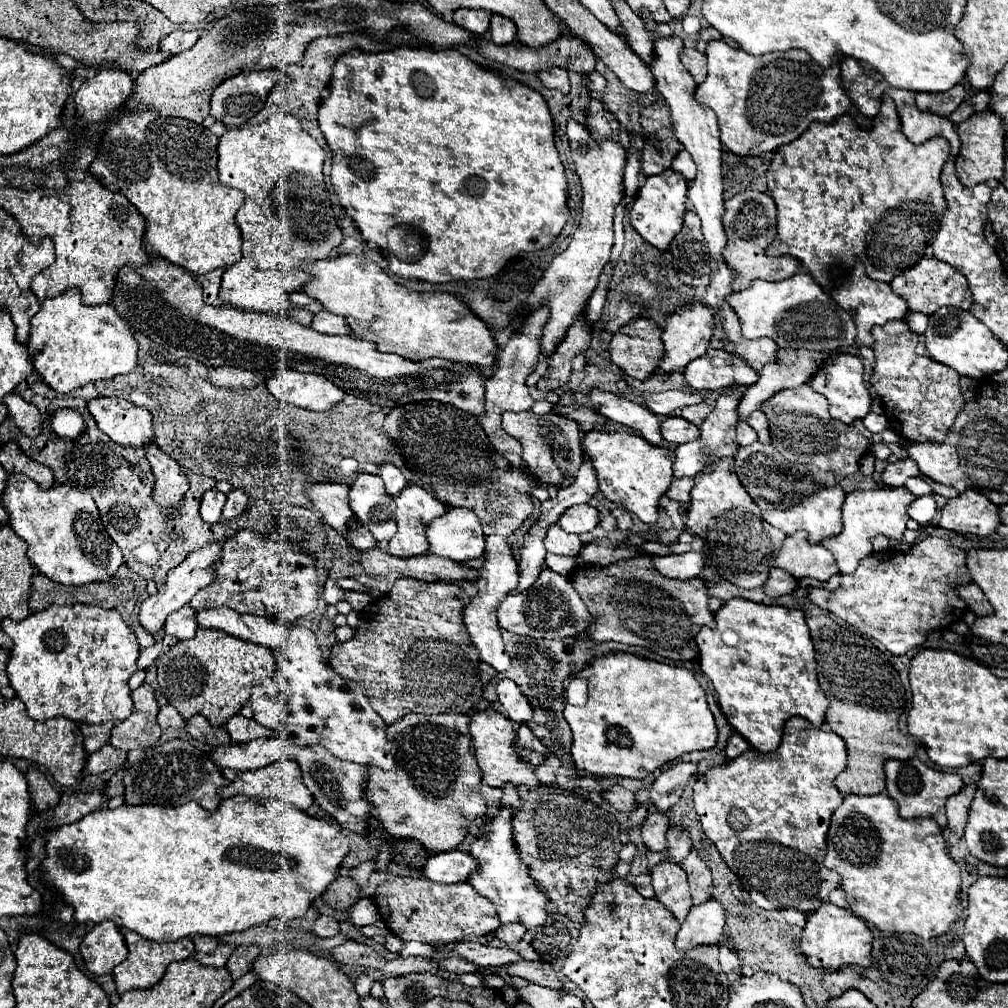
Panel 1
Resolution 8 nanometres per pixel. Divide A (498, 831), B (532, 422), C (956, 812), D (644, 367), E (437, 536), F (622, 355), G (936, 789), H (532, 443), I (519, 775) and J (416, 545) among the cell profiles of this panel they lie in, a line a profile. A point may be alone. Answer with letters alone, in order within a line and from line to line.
A
B H
C
D F
E
G
I
J

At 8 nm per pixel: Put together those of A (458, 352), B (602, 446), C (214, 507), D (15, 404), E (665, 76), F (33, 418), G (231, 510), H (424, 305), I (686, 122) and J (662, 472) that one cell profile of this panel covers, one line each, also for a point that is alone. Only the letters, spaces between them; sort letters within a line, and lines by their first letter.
A H
B J
C
D F
E I
G

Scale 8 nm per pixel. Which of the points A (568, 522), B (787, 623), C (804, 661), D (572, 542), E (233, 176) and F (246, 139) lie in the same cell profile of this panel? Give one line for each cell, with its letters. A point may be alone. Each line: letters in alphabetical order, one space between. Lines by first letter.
A
B C
D
E F

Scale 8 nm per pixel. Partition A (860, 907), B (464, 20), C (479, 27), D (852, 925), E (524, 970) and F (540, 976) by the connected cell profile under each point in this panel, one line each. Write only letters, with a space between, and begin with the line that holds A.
A
B C
D
E F

